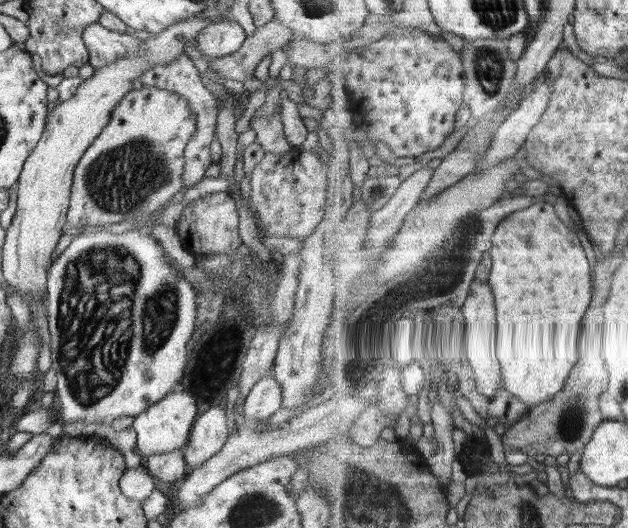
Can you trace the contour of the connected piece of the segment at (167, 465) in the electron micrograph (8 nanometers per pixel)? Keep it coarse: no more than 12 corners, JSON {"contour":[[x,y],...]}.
{"contour":[[183,449],[144,457],[143,466],[163,482],[185,477]]}

